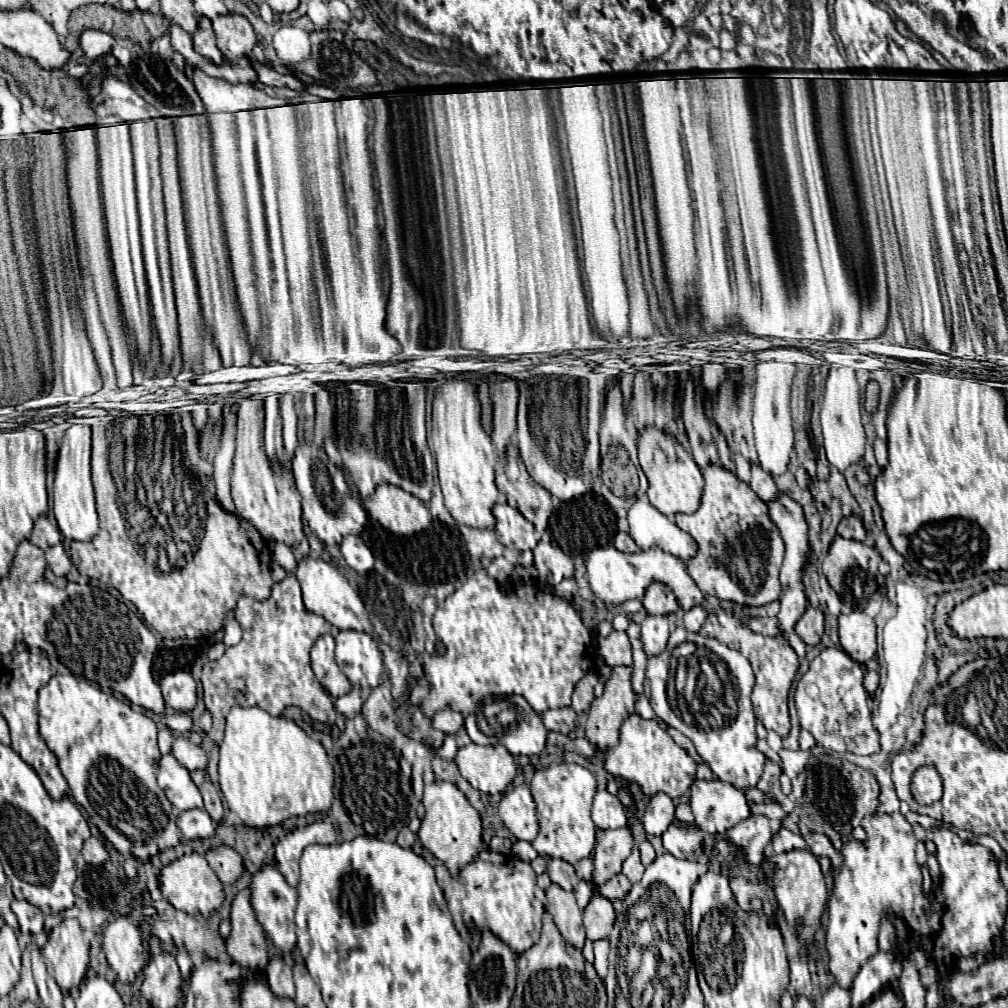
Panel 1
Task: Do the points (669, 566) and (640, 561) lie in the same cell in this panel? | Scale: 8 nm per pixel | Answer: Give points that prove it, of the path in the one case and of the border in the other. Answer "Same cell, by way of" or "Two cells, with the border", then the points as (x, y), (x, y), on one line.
Same cell, by way of (655, 564)

